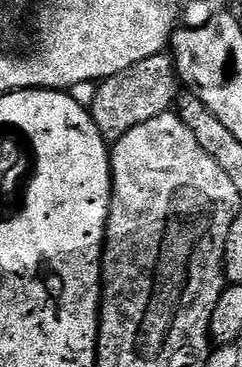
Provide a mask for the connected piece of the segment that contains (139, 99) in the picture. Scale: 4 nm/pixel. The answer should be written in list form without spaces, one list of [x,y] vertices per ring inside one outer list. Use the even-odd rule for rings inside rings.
[[[161,52],[146,60],[138,60],[138,64],[126,68],[126,72],[105,78],[95,90],[96,95],[90,101],[92,120],[101,137],[115,140],[130,132],[130,128],[146,124],[146,120],[154,120],[154,116],[169,113],[176,90],[178,91],[176,67],[172,65],[171,57]]]

